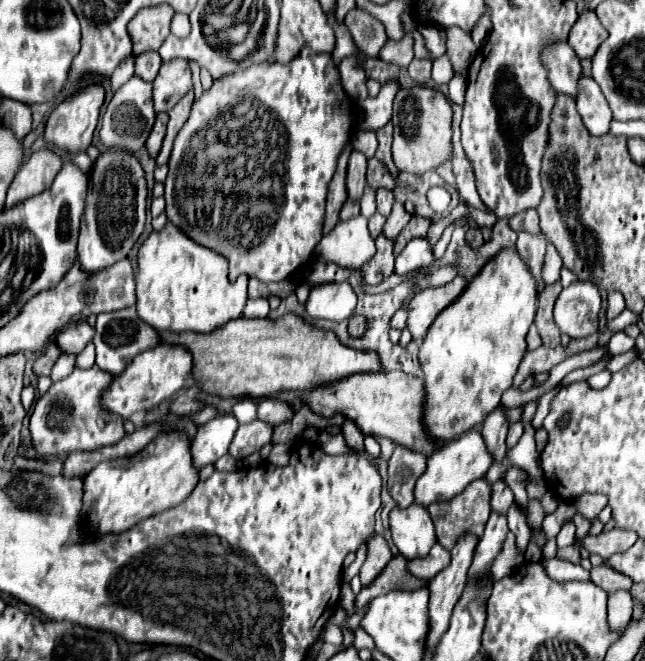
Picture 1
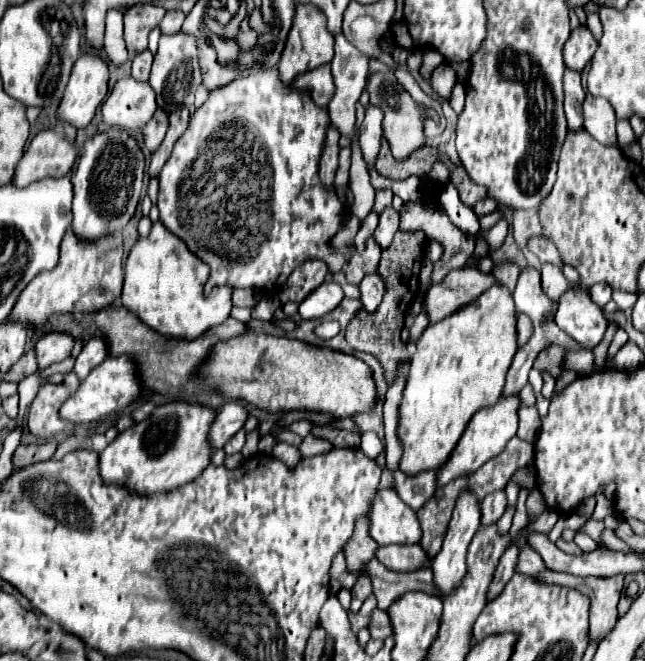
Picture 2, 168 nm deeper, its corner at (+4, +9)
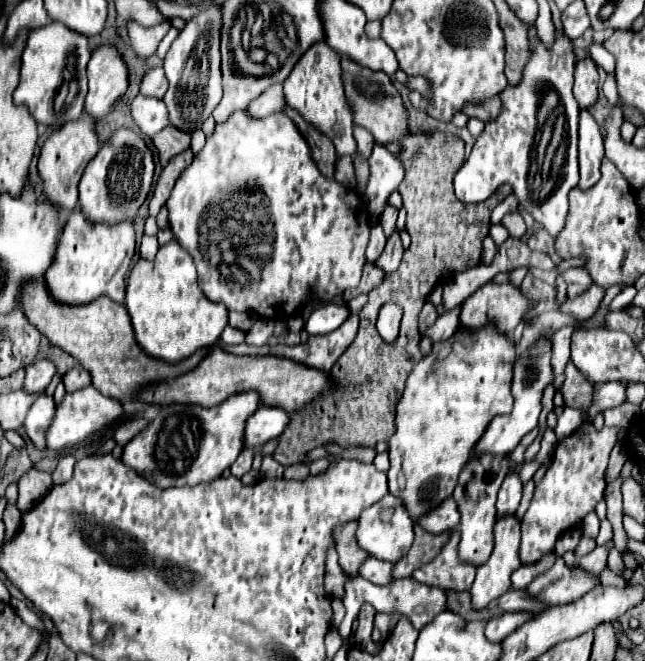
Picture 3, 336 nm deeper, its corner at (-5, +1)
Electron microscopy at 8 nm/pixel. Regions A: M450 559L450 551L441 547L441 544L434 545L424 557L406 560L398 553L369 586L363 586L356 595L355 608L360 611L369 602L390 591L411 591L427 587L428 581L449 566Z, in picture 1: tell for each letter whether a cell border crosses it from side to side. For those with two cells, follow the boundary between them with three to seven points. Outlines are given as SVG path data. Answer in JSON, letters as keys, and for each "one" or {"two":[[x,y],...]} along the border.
{"A":{"two":[[408,560],[404,564],[404,568],[412,576],[424,579],[427,582]]}}

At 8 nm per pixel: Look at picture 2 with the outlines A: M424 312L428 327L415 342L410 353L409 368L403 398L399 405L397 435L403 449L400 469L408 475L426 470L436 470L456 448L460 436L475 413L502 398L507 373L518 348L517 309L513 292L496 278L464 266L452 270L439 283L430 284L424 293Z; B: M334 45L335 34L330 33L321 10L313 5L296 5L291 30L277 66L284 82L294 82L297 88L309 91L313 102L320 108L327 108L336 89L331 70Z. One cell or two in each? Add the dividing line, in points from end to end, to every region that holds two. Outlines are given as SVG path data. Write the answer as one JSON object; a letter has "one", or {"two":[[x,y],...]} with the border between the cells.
{"A":{"two":[[496,281],[472,302],[454,310],[439,321],[429,324]]},"B":{"two":[[330,62],[324,62],[314,68],[301,72],[294,81]]}}

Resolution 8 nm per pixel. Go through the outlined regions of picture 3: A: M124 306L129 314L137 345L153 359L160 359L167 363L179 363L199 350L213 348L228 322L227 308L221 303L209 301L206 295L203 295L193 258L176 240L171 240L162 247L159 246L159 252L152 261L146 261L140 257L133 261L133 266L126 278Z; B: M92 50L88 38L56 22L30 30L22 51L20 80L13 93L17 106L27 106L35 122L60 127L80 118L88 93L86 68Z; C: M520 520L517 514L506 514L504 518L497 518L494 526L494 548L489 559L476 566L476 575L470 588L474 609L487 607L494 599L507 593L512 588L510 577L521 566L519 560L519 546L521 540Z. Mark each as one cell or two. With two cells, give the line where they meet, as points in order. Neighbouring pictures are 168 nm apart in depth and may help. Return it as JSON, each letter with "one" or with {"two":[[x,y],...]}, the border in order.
{"A":"one","B":"one","C":"one"}

